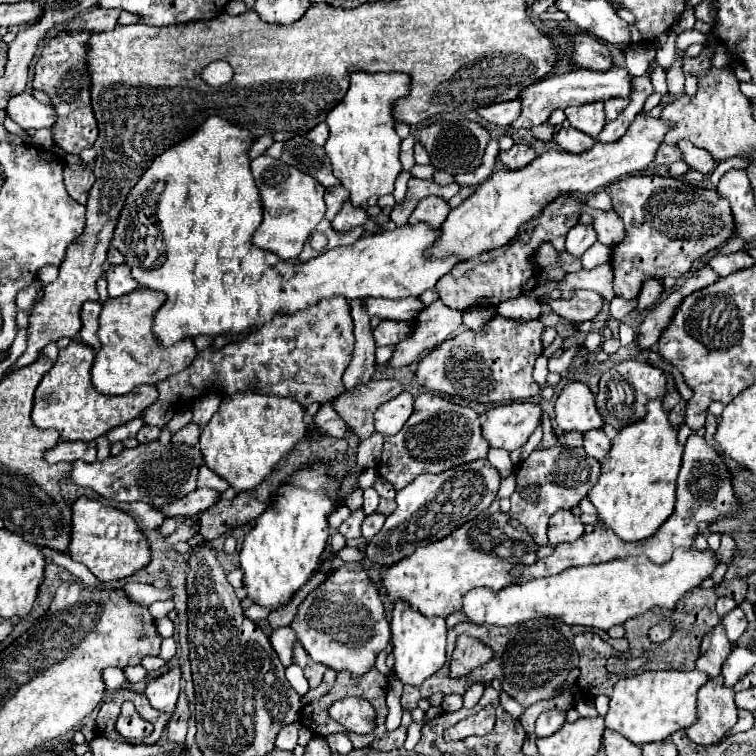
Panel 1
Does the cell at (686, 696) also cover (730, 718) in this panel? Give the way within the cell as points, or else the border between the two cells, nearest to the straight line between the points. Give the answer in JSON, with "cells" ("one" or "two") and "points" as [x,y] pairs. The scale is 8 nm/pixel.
{"cells":"two","points":[[685,729],[689,728],[692,724],[694,724],[694,722],[696,722],[697,693],[698,690],[706,682],[708,682],[709,678]]}

